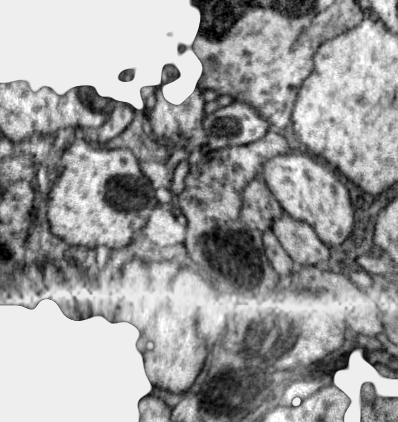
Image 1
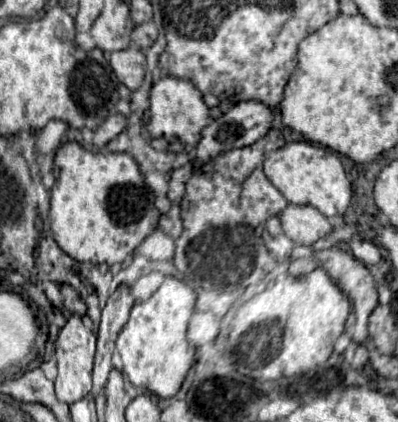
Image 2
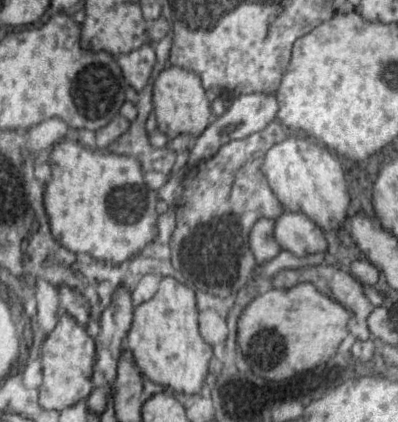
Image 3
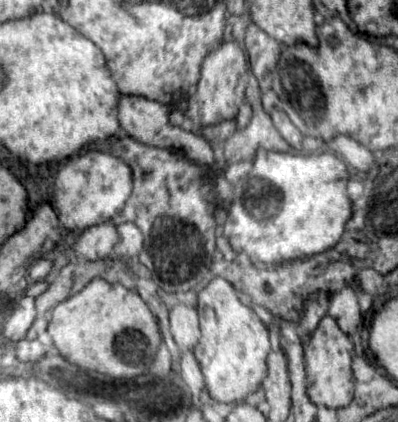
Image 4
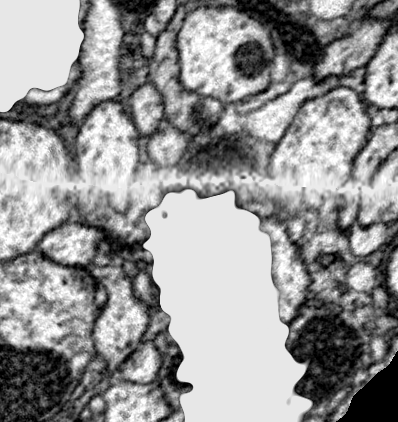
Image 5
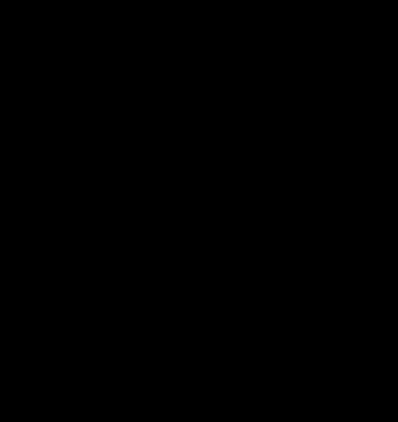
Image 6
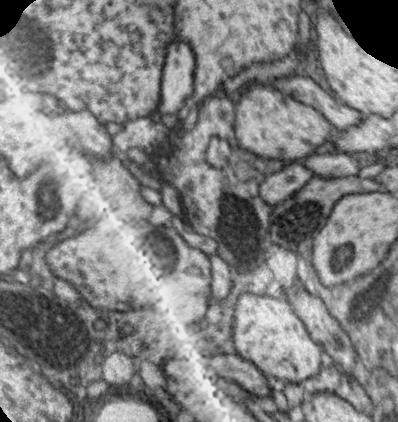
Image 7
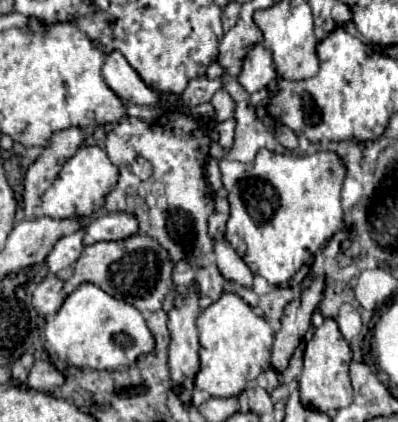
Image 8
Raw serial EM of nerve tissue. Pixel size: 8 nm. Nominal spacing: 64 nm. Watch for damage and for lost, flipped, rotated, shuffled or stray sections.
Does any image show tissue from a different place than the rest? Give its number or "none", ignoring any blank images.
none

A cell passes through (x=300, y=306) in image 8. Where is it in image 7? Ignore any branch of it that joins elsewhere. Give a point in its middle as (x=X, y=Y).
(x=231, y=368)

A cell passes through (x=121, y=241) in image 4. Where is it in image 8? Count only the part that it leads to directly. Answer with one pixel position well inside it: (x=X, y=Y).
(x=114, y=227)

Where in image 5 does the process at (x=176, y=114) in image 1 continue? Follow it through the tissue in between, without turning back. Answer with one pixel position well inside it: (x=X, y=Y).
(x=124, y=319)

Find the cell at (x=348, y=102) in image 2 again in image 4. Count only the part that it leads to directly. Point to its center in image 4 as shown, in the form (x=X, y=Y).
(x=44, y=91)

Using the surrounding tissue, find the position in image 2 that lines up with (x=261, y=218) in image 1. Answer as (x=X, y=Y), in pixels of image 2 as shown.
(x=261, y=212)

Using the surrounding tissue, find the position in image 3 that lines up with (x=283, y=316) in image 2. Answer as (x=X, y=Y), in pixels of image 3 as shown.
(x=281, y=323)

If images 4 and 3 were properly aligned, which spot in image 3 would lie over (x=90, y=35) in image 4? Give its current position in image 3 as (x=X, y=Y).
(x=303, y=31)

